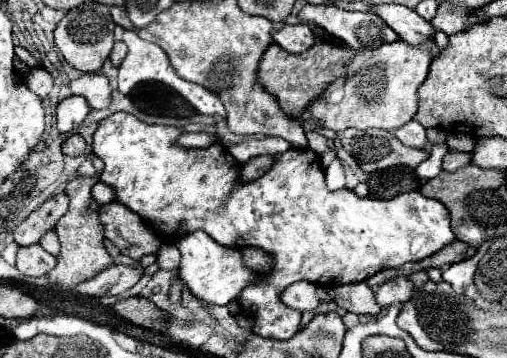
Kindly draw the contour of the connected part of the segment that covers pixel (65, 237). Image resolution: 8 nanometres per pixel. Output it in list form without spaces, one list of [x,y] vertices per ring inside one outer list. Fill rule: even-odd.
[[[75,177],[67,183],[65,191],[71,201],[69,211],[57,221],[55,231],[61,241],[61,253],[57,255],[57,267],[47,275],[51,283],[63,287],[63,289],[75,289],[79,283],[89,281],[103,269],[113,265],[113,259],[103,247],[103,229],[99,223],[99,203],[91,199],[91,187],[97,183],[97,177]]]

